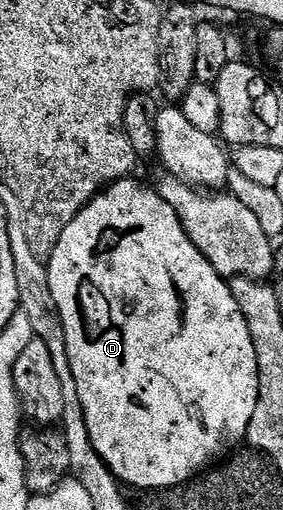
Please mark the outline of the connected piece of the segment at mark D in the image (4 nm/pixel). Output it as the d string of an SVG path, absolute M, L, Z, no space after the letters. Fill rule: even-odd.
M132 177L122 178L120 182L113 183L98 194L88 206L84 206L75 220L71 220L67 228L63 228L59 240L53 245L53 254L47 260L47 267L51 293L58 305L59 316L62 317L63 332L66 333L71 371L75 376L87 432L91 436L91 444L95 444L95 452L99 452L109 471L126 487L138 486L141 490L160 492L198 477L218 460L232 455L240 447L237 445L246 441L259 396L259 372L255 344L251 340L247 320L233 295L232 285L219 272L215 272L203 252L199 252L199 248L191 244L175 208L171 208L167 200L158 196L156 189L149 187L148 190L133 181Z

